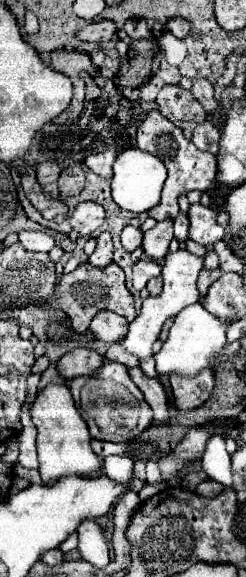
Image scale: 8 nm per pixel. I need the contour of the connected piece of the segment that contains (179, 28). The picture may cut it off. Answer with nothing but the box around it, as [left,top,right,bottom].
[166,17,190,39]

